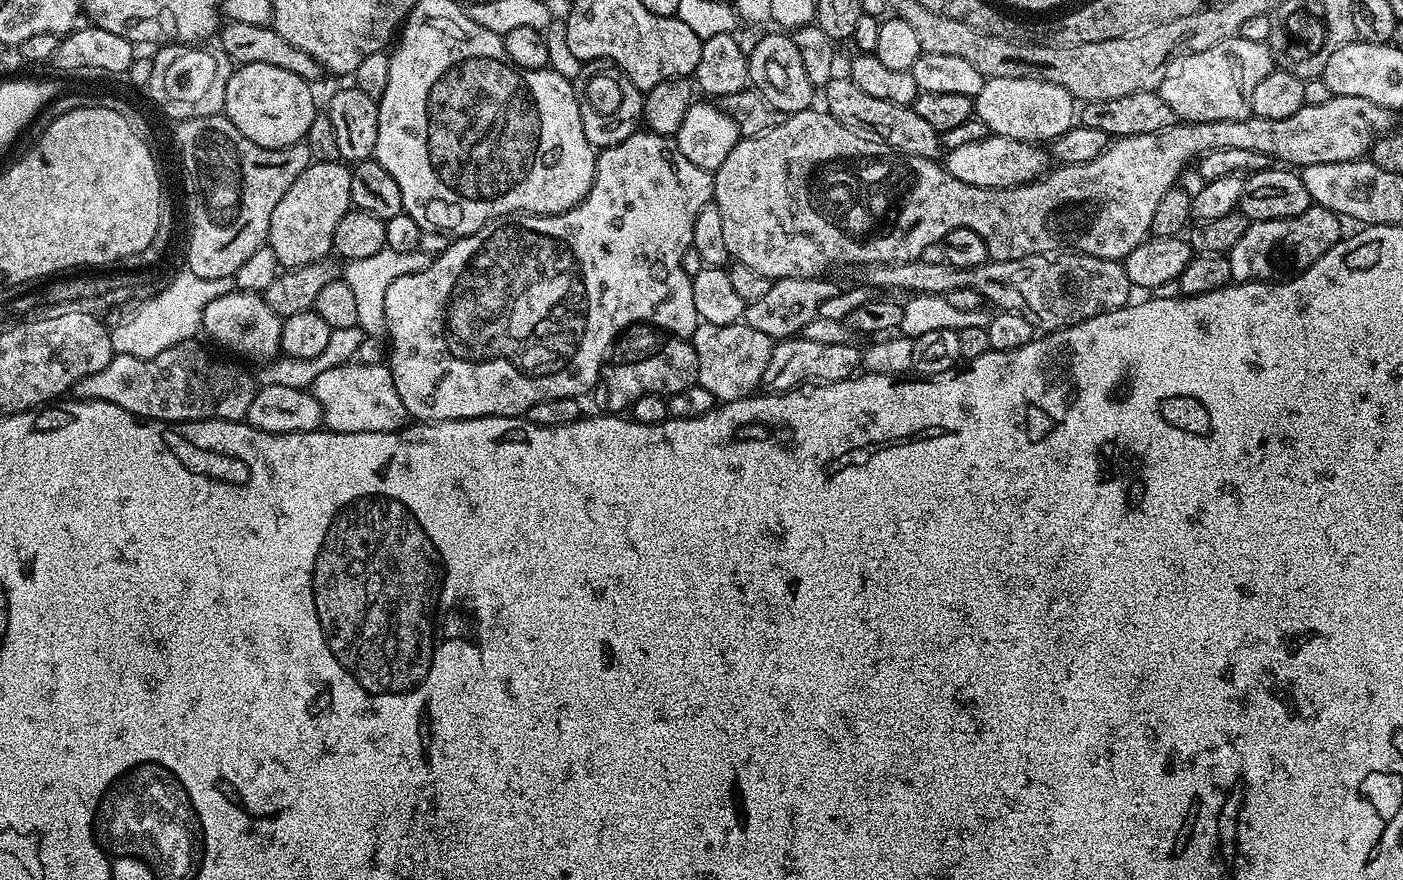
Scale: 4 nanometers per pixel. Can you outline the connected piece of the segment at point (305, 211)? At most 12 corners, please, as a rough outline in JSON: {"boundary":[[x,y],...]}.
{"boundary":[[318,160],[282,194],[267,247],[281,269],[332,252],[352,168]]}

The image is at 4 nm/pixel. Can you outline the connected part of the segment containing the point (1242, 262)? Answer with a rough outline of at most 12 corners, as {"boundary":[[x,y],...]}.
{"boundary":[[1319,206],[1251,221],[1227,253],[1233,281],[1300,275],[1342,238]]}

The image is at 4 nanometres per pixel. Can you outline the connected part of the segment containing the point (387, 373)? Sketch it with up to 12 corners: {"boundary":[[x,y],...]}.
{"boundary":[[387,363],[324,372],[329,432],[398,432],[410,417]]}

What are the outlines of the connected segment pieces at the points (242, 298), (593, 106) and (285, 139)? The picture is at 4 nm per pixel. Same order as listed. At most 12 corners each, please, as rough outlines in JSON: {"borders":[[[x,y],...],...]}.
{"borders":[[[233,290],[202,314],[202,332],[248,360],[281,355],[281,316]],[[609,60],[583,68],[582,130],[597,150],[641,127],[644,93]],[[241,64],[223,115],[250,142],[299,144],[318,115],[309,81]]]}

